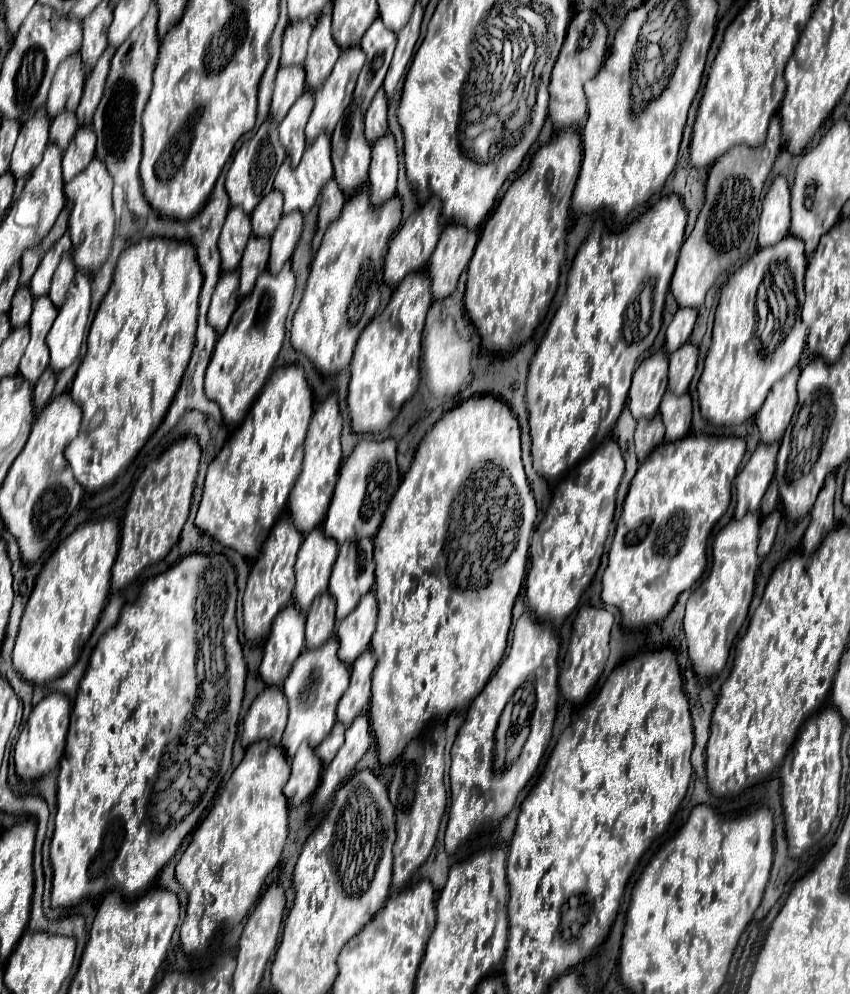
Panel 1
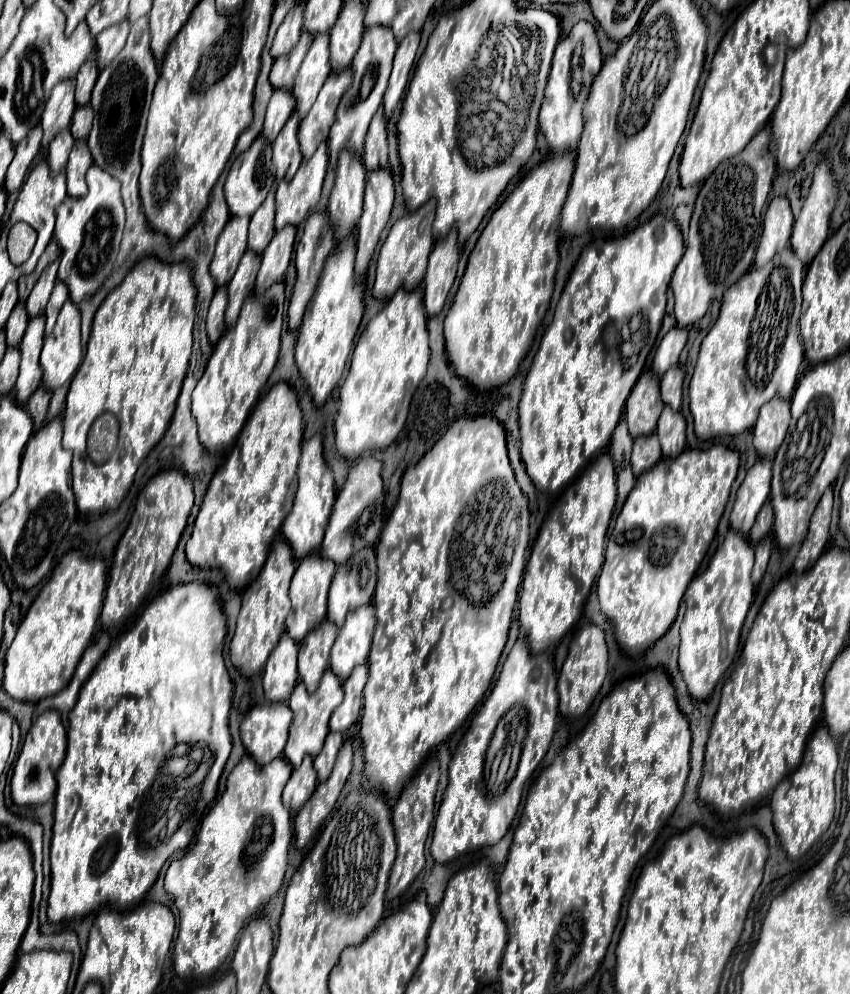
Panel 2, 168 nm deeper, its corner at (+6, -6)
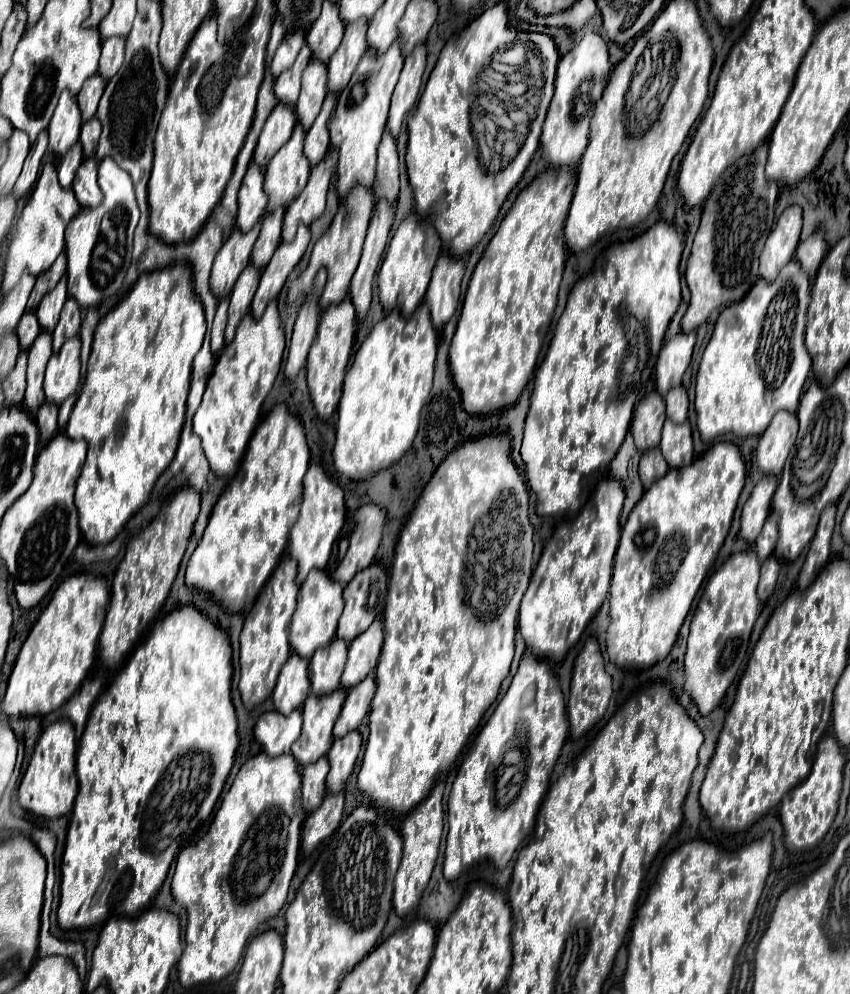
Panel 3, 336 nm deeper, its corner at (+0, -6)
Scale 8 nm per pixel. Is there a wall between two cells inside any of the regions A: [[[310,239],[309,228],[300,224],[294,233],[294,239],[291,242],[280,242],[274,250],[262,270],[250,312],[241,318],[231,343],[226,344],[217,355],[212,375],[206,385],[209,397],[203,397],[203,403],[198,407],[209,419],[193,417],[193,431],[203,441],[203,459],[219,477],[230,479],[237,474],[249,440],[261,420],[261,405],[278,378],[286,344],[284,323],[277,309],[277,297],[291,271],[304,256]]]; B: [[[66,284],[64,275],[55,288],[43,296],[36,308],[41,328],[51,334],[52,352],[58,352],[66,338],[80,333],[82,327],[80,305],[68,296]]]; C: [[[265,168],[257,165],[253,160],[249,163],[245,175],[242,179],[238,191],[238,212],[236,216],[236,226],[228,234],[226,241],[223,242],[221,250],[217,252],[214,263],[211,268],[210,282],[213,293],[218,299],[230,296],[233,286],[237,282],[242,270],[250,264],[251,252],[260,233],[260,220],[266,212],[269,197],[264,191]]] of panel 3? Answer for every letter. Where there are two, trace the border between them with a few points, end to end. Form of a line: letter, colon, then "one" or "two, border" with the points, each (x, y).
A: two, border (276, 299), (272, 299), (266, 305), (259, 317), (254, 316), (250, 311)
B: two, border (67, 295), (59, 315), (51, 334)
C: two, border (259, 222), (246, 232), (236, 226)

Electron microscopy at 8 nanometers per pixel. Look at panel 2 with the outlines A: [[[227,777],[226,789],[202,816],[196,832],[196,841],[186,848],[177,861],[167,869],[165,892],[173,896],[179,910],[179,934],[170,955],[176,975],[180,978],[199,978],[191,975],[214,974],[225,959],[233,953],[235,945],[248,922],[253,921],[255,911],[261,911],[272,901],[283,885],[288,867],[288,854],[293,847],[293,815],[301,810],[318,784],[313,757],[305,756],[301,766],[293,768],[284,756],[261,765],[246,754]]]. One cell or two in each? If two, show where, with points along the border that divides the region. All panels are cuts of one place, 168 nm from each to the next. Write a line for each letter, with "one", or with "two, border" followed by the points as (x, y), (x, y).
A: two, border (293, 768), (281, 793), (282, 802), (293, 814)

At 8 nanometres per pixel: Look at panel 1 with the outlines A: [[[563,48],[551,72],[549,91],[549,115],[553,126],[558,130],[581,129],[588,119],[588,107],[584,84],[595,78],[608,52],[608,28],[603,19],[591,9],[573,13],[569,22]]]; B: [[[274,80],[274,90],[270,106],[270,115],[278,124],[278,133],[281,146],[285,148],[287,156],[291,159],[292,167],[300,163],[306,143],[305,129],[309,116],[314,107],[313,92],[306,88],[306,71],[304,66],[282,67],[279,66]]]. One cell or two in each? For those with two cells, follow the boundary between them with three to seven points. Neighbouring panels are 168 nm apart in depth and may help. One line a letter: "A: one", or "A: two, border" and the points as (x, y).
A: one
B: two, border (306, 88), (288, 109), (280, 124)

